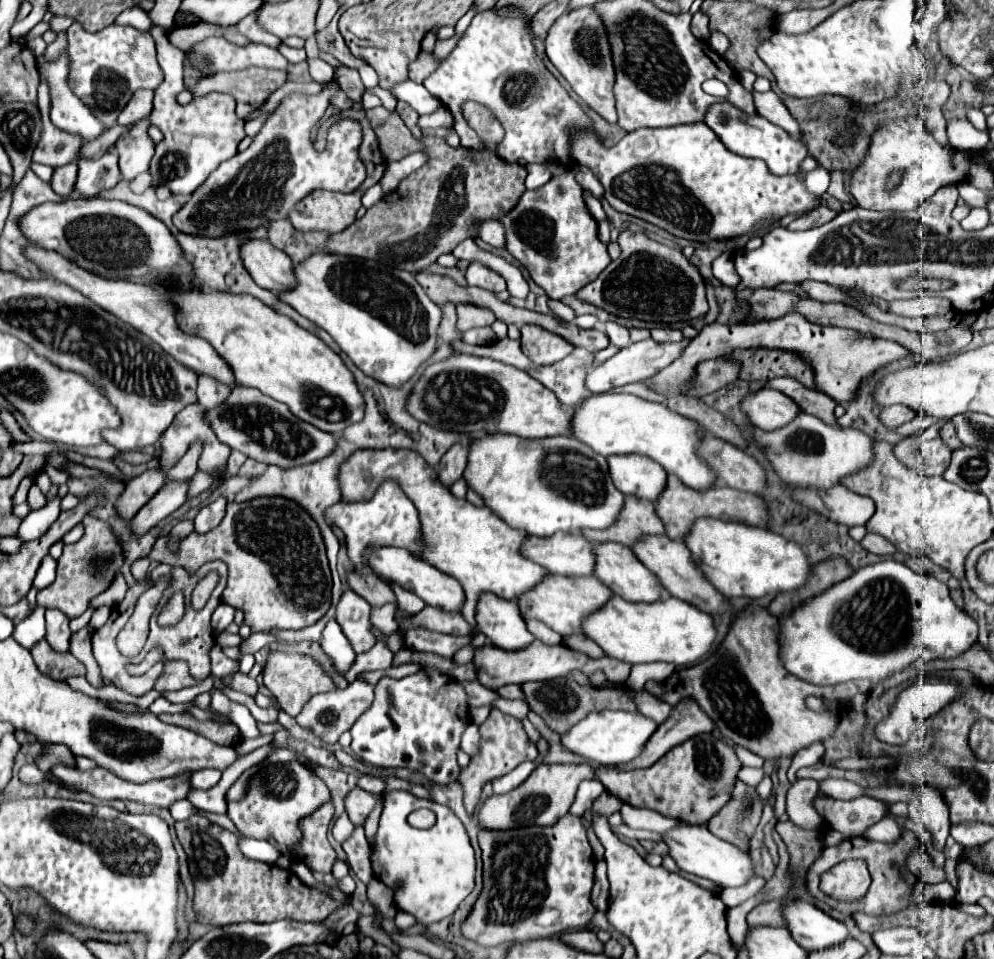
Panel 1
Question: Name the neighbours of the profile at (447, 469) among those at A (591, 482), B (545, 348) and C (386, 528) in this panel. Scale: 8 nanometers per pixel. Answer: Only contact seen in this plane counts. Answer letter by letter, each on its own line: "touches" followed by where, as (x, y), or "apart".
A: touches (467, 459)
B: apart
C: apart

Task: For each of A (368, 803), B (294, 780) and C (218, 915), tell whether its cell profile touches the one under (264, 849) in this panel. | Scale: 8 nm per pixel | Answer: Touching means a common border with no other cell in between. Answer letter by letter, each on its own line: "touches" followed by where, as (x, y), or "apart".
A: apart
B: touches (252, 837)
C: touches (248, 857)

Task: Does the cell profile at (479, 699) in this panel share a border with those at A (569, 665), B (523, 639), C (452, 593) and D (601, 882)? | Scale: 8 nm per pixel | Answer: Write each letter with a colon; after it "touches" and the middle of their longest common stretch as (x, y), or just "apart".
A: touches (485, 685)
B: apart
C: apart
D: apart

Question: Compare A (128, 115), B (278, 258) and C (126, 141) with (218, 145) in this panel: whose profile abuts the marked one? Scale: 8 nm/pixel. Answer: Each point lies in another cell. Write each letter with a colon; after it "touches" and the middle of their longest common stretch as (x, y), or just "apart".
A: touches (152, 104)
B: apart
C: touches (152, 157)

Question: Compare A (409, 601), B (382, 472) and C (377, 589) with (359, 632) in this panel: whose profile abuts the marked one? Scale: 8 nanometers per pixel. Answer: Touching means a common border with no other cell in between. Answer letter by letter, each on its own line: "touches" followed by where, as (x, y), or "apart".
A: apart
B: apart
C: touches (361, 597)

